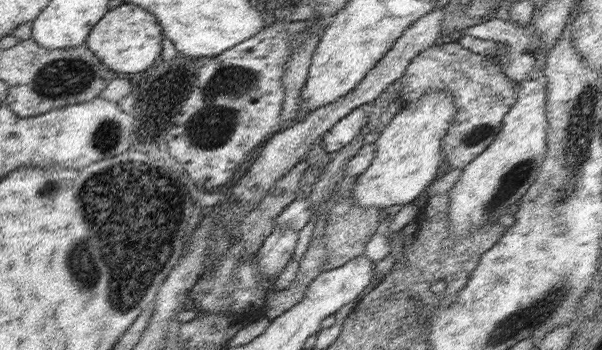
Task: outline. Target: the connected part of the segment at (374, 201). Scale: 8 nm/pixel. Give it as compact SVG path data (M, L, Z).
M445 88L427 91L425 97L405 103L374 142L375 156L367 170L354 179L353 204L361 208L389 208L394 204L412 203L427 190L435 180L439 165L445 160L441 153L442 138L447 134L455 112L453 97Z

